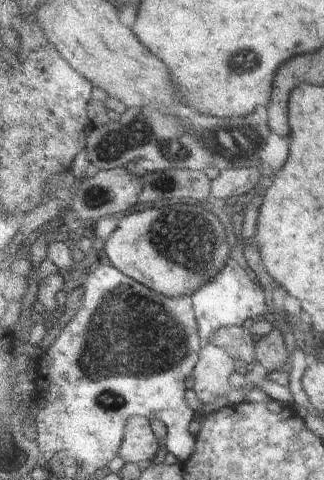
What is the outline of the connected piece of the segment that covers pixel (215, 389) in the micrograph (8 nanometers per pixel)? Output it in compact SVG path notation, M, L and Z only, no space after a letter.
M208 342L196 365L195 391L202 402L213 404L216 398L227 395L232 390L230 378L240 370L239 363L228 354L228 350Z

